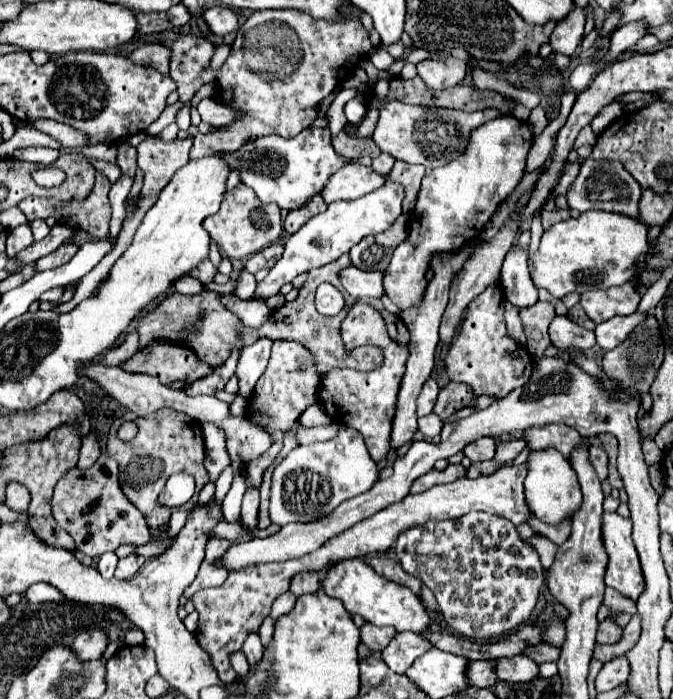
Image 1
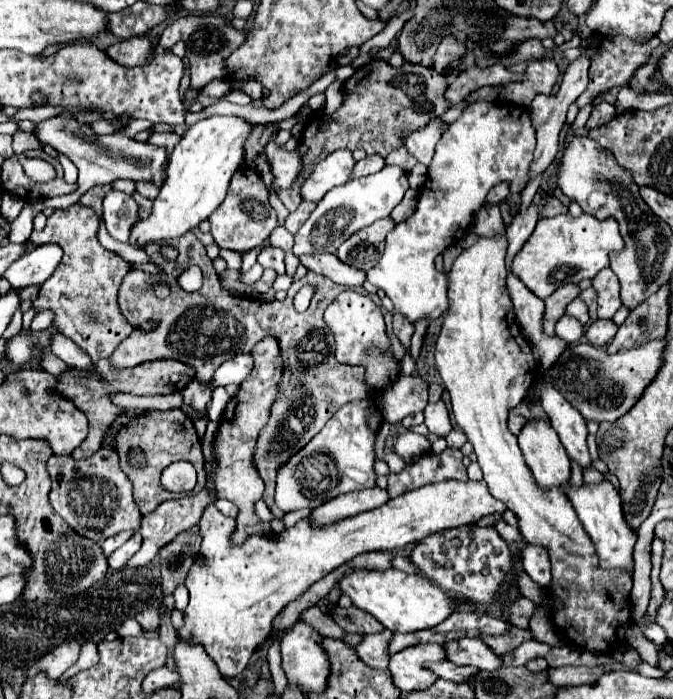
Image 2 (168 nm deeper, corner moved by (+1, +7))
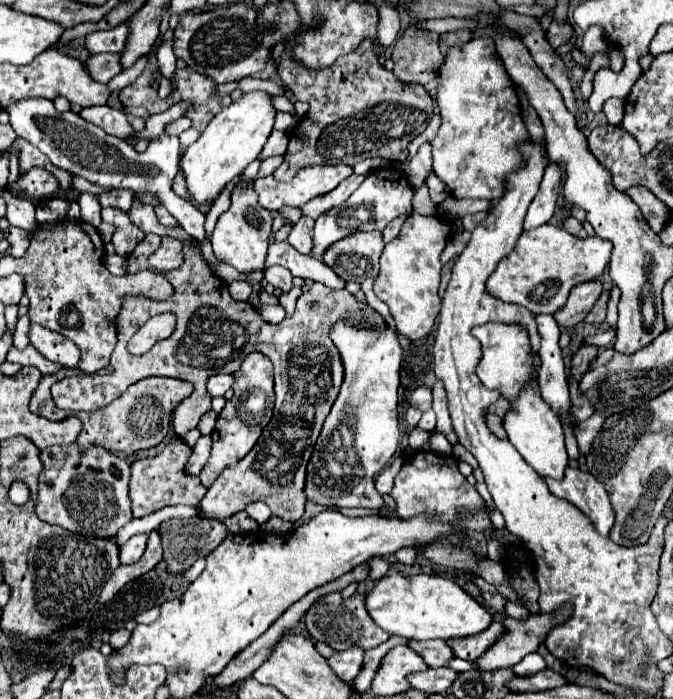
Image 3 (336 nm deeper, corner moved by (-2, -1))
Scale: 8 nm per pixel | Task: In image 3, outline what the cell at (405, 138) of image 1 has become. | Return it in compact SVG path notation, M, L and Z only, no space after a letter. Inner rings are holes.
M434 173L428 175L426 185L430 187L430 199L432 199L434 205L440 205L440 203L448 197L448 189L446 189L446 185L444 185L444 183L434 175Z

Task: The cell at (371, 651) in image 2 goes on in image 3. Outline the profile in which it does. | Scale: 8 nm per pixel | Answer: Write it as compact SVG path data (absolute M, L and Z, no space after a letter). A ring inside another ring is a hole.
M346 649L342 653L334 653L332 657L328 657L328 665L338 675L340 681L350 683L358 675L358 669L362 669L362 657L364 657L362 649Z

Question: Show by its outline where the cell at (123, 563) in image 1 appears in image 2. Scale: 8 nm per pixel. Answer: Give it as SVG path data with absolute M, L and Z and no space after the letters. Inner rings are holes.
M133 533L133 537L129 541L125 541L119 549L115 549L109 557L109 567L111 569L123 569L127 565L127 561L137 553L137 549L141 547L141 533Z

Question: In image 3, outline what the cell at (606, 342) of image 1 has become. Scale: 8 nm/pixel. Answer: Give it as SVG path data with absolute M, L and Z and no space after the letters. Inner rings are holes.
M580 347L580 349L574 353L572 363L570 363L570 373L572 373L572 377L574 377L576 381L580 381L582 375L588 371L590 363L592 363L594 357L596 357L596 351L598 351L596 347Z

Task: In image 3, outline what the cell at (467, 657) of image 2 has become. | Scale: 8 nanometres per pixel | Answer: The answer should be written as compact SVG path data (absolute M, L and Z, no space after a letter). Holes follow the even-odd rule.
M408 641L408 647L416 651L428 667L442 667L454 657L446 641Z

